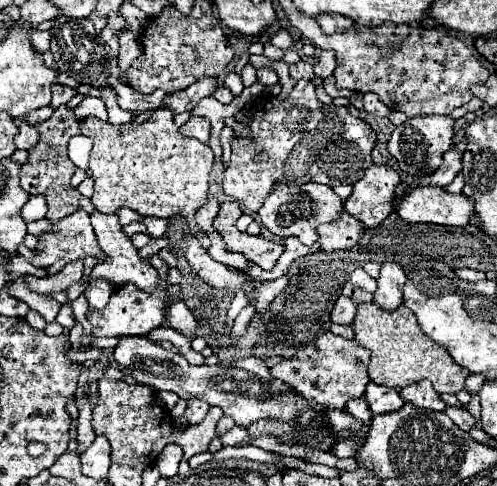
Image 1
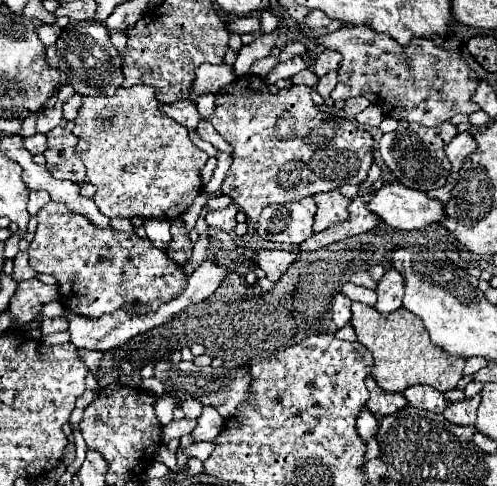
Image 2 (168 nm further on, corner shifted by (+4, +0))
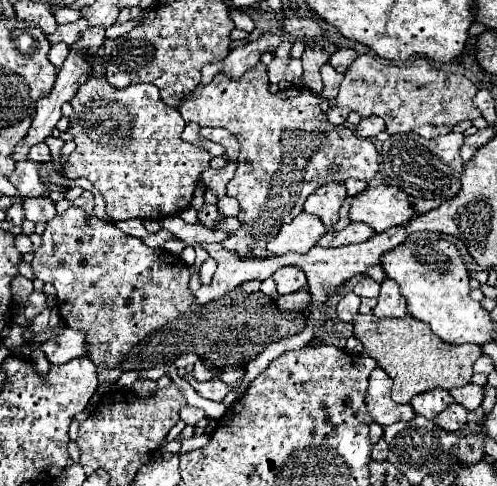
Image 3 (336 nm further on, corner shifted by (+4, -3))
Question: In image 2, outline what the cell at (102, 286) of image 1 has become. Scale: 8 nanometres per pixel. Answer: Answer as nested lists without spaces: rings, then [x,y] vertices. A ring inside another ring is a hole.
[[[77,349],[77,355],[81,357],[81,361],[93,371],[93,374],[97,377],[97,367],[100,367],[101,360],[103,359],[103,352],[92,351],[87,349]]]

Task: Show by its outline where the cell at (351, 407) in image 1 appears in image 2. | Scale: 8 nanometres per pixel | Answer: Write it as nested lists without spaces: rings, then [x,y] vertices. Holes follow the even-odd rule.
[[[363,409],[359,413],[359,419],[357,419],[357,433],[361,435],[363,441],[371,439],[375,433],[377,433],[377,419],[375,415],[371,415],[369,409]]]

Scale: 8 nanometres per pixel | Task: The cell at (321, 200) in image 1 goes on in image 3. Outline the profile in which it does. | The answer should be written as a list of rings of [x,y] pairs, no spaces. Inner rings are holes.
[[[301,212],[291,224],[285,224],[279,230],[279,236],[267,246],[273,256],[281,256],[287,252],[309,252],[317,240],[325,234],[325,226],[317,216]]]

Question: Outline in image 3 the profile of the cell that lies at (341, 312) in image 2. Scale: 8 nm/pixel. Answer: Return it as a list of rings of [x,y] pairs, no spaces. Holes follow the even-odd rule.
[[[349,292],[339,304],[337,304],[337,316],[343,320],[343,322],[351,322],[353,316],[359,312],[359,304],[361,304],[361,298],[353,292]]]

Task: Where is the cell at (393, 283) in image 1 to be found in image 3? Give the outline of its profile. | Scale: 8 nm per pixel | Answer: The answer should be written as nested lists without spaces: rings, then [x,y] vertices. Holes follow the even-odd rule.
[[[385,278],[381,284],[381,294],[377,298],[375,306],[375,316],[407,316],[407,300],[401,296],[399,284],[391,278]]]

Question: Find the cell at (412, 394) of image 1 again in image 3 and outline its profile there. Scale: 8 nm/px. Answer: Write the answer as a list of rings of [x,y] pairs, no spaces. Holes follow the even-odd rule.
[[[429,390],[429,392],[417,394],[411,400],[411,406],[413,406],[415,414],[421,414],[421,416],[433,420],[441,410],[445,410],[453,402],[455,400],[447,390]]]

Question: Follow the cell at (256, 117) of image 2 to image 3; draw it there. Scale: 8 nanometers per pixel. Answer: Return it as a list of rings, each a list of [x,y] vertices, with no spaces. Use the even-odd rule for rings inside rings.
[[[263,62],[255,64],[241,78],[227,78],[225,74],[217,74],[209,84],[199,84],[187,100],[179,104],[179,112],[183,120],[195,122],[199,126],[225,128],[233,136],[237,136],[241,144],[241,152],[237,158],[237,172],[231,182],[227,182],[227,196],[239,200],[239,222],[241,228],[231,232],[221,246],[239,258],[267,258],[267,242],[271,242],[279,228],[291,222],[297,214],[303,212],[303,204],[319,184],[345,182],[347,178],[369,182],[379,170],[379,154],[371,140],[355,136],[355,132],[347,126],[331,124],[319,108],[319,96],[315,96],[305,86],[289,86],[271,94],[267,80],[267,66]]]

